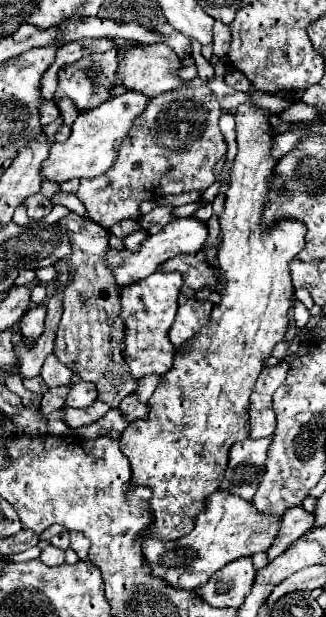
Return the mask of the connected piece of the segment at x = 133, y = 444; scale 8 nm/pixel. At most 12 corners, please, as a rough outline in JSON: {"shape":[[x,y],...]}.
{"shape":[[235,112],[221,302],[121,434],[153,532],[195,528],[249,438],[307,226],[263,222],[269,116]]}

